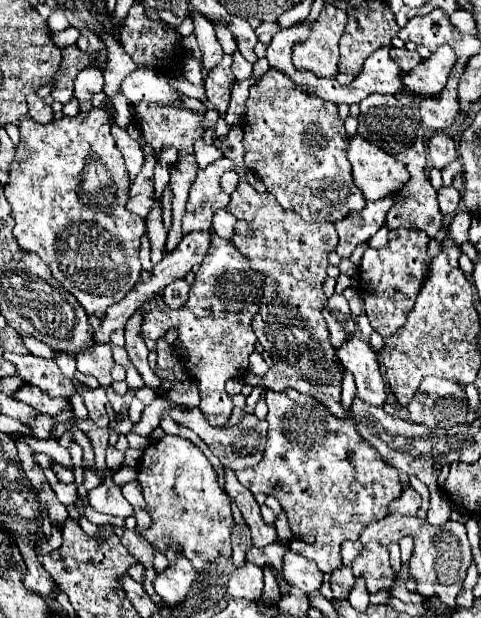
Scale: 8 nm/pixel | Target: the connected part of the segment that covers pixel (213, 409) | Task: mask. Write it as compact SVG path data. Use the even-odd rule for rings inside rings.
M213 233L211 251L207 251L199 271L195 273L195 283L191 285L187 305L183 309L169 309L159 299L159 303L155 303L155 307L145 315L143 337L159 339L171 325L177 327L177 339L189 353L185 369L199 385L199 409L211 425L223 427L229 421L233 401L227 395L225 383L227 379L245 375L249 367L249 355L255 351L257 343L251 323L261 307L263 287L263 273L255 271L249 259L231 241Z

